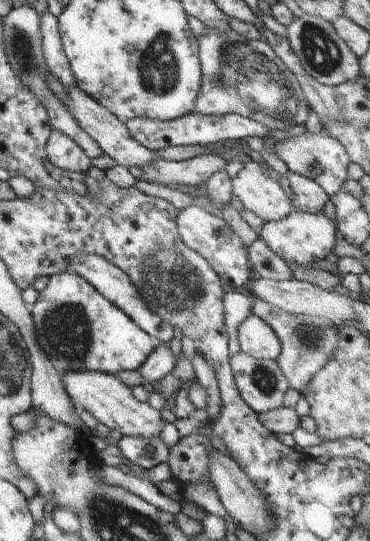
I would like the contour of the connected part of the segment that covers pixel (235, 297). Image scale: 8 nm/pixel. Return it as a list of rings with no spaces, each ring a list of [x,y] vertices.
[[[226,289],[222,299],[225,313],[225,330],[228,333],[227,347],[229,348],[229,356],[232,356],[241,351],[237,327],[252,313],[252,300],[248,293],[237,289]]]

